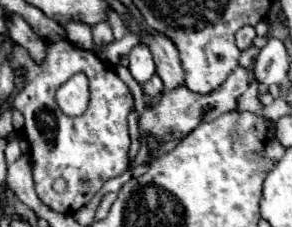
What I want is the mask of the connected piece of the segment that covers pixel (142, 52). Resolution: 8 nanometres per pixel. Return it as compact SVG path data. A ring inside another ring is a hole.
M137 44L137 46L129 52L127 58L129 58L129 72L131 72L131 76L133 76L139 84L147 82L147 80L155 74L153 56L151 56L151 52L149 52L147 46Z

